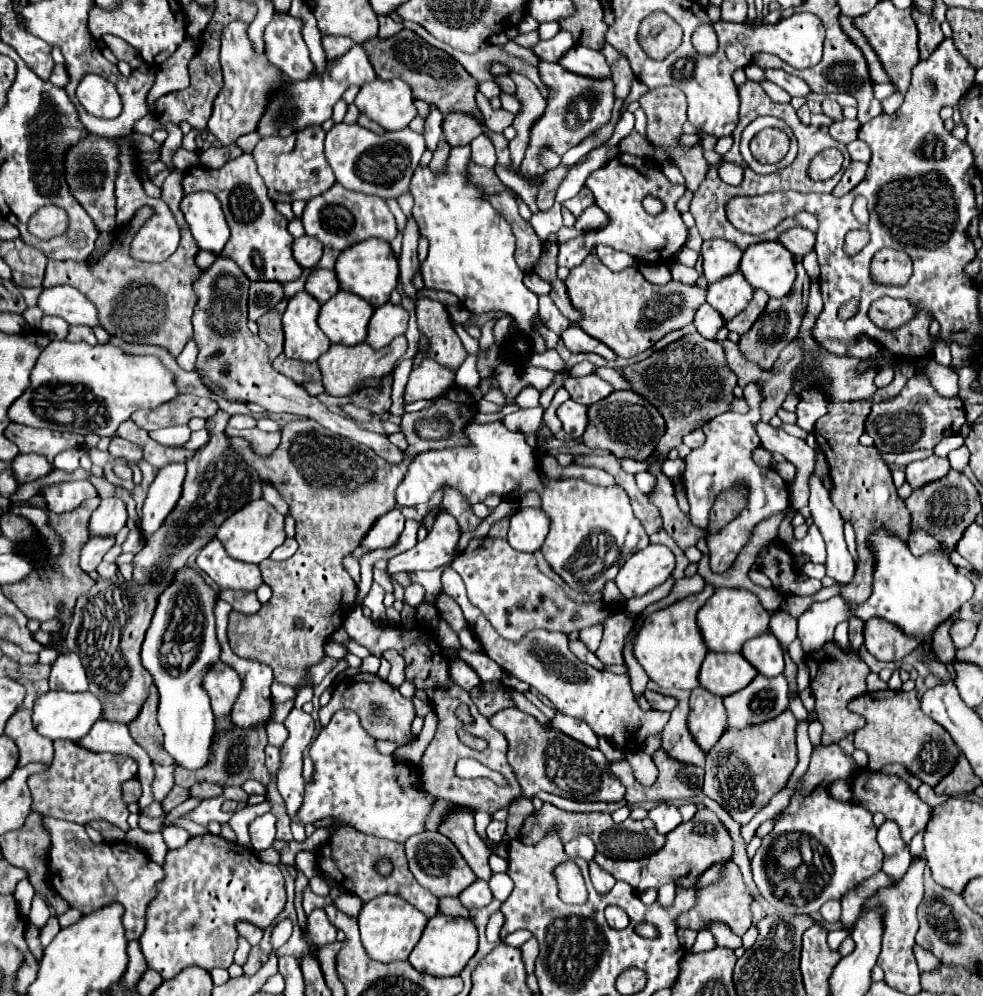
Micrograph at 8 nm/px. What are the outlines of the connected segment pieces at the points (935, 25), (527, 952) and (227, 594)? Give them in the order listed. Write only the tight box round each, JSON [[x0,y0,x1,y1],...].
[[912,8,944,60],[520,938,538,974],[218,590,262,614]]

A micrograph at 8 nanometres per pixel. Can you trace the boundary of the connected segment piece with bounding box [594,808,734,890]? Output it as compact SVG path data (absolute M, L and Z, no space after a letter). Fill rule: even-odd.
M702 808L694 814L692 820L682 822L676 830L672 830L666 836L666 846L660 852L656 852L644 860L614 860L600 852L596 852L594 860L602 870L612 874L616 880L624 880L624 882L632 884L636 890L656 888L656 884L660 886L660 884L668 884L668 882L688 888L688 886L696 886L698 876L704 870L708 870L712 864L728 860L732 856L732 850L734 850L734 842L732 842L728 830L724 828L724 824L718 820L718 816L712 810ZM690 872L692 872L692 878L680 878L680 876L690 876Z

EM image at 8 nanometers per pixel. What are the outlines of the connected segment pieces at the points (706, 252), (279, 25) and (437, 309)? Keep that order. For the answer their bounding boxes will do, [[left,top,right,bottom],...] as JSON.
[[702,238,742,282],[264,14,314,80],[416,298,466,370]]

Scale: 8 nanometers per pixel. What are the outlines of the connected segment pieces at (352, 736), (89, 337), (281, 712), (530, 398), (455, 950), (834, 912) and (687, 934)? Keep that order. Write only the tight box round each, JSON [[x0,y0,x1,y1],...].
[[290,710,436,844],[66,326,98,344],[272,700,294,722],[516,388,540,408],[410,914,478,976],[820,900,840,922],[677,929,697,948]]

